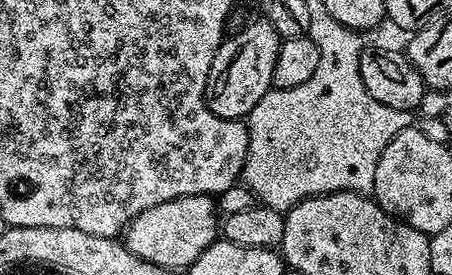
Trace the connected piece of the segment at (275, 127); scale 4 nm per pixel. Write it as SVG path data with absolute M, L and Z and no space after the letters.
M330 20L326 22L326 25L315 23L308 35L312 38L312 42L316 42L316 46L320 46L320 66L316 66L316 74L312 74L312 78L308 78L308 82L304 82L301 86L271 87L270 91L264 94L264 98L260 98L260 102L256 102L256 106L248 117L250 137L248 138L248 154L242 167L241 179L246 187L251 188L258 195L258 199L263 205L283 214L289 212L292 206L296 206L302 200L307 200L309 196L323 196L329 192L373 193L373 178L376 175L377 162L384 153L384 148L401 131L411 127L412 124L411 113L404 110L392 110L392 106L384 106L384 102L376 102L376 98L372 98L372 94L368 94L368 86L364 86L364 78L360 78L360 54L364 50L364 43L362 44L361 38L358 37L361 35L355 29Z

